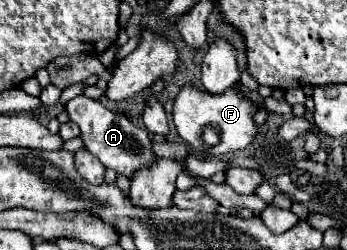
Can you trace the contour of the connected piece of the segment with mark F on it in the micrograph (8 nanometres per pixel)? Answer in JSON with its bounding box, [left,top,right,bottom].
[172,83,258,157]

